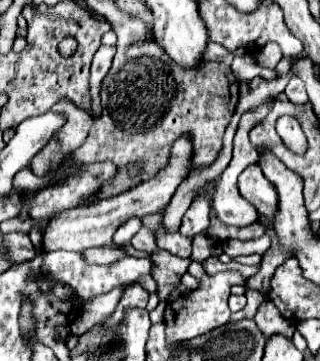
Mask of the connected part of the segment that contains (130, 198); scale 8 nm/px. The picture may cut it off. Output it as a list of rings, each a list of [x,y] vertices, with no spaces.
[[[180,136],[180,140],[176,140],[176,144],[172,144],[172,156],[168,158],[168,164],[156,176],[152,176],[152,180],[146,180],[144,184],[140,184],[120,196],[94,202],[88,208],[76,206],[76,208],[70,208],[68,212],[60,212],[60,216],[48,218],[48,224],[42,232],[42,252],[52,252],[52,250],[82,252],[82,250],[94,248],[94,246],[110,246],[110,248],[121,247],[130,256],[149,258],[148,253],[136,250],[130,243],[115,244],[112,239],[114,230],[132,216],[144,218],[144,216],[154,214],[160,208],[164,208],[170,202],[170,198],[174,196],[176,188],[186,180],[190,168],[192,168],[192,142],[188,140],[188,136]]]

